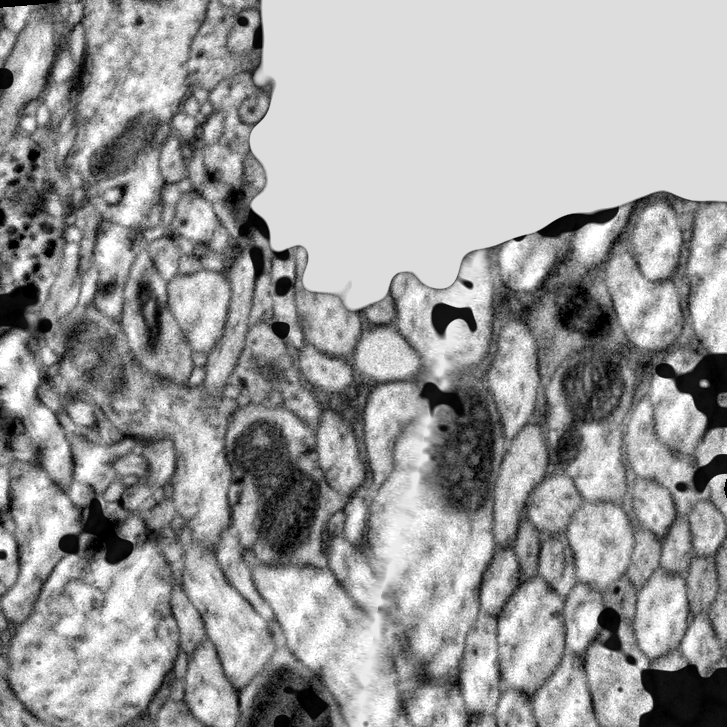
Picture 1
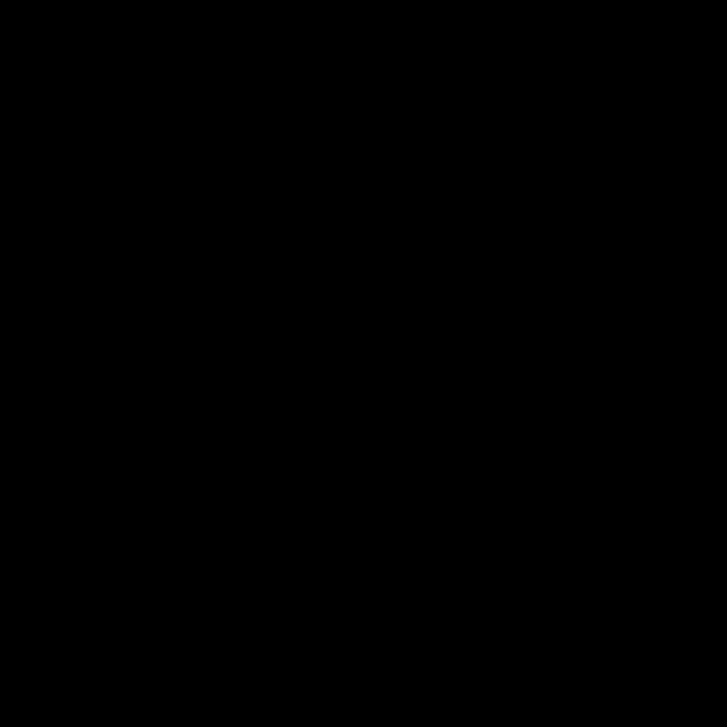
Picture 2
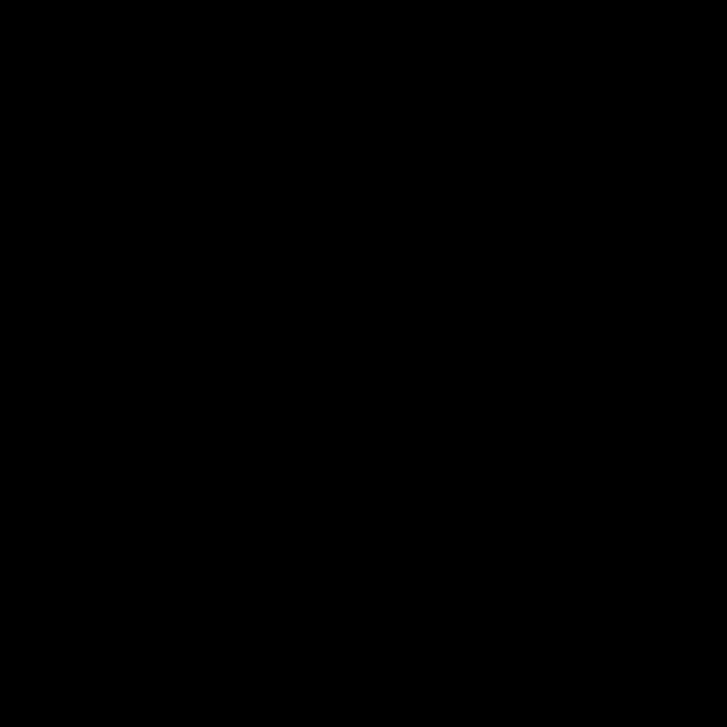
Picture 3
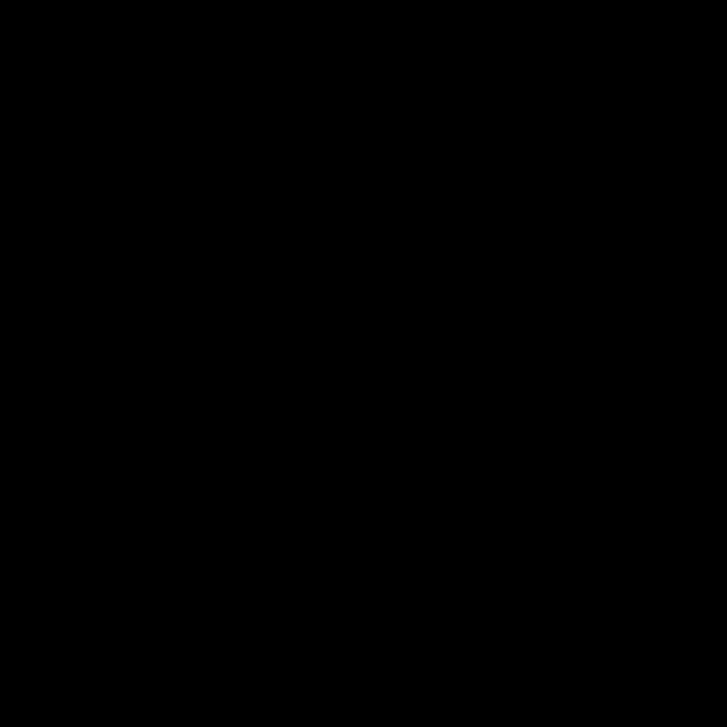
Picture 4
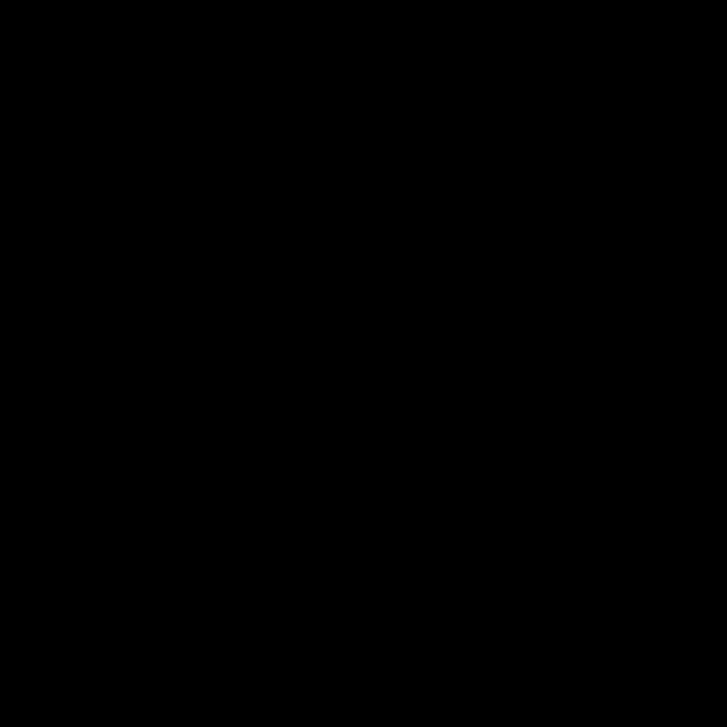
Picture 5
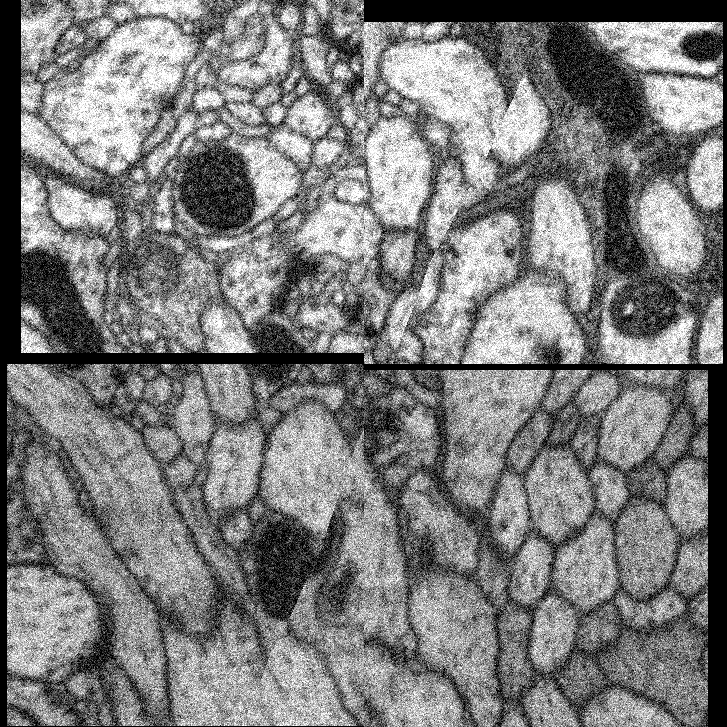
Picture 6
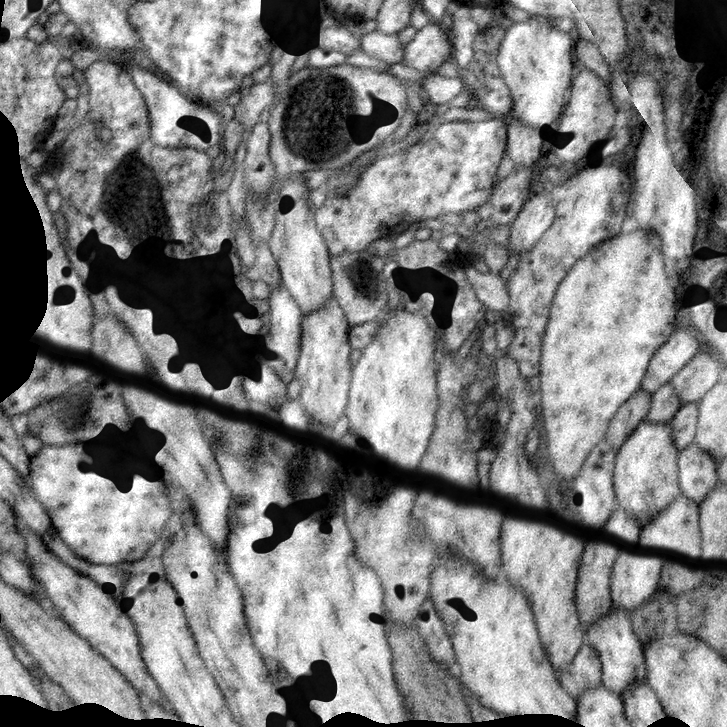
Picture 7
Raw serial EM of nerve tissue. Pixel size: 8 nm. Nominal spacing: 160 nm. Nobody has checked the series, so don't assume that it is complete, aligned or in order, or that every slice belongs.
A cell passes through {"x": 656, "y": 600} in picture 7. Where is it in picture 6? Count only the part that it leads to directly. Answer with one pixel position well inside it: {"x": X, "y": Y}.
{"x": 578, "y": 677}

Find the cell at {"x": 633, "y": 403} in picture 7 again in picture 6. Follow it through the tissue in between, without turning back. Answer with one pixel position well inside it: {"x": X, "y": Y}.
{"x": 532, "y": 437}

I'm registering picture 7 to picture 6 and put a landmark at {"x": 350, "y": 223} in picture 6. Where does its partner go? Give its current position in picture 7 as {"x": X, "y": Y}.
{"x": 449, "y": 170}

